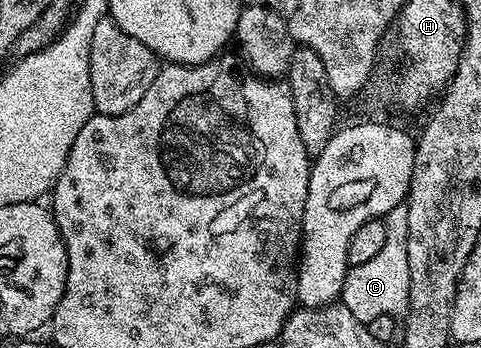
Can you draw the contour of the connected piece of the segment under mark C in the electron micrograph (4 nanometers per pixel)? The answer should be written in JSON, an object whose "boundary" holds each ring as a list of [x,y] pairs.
{"boundary":[[[406,208],[389,211],[383,221],[385,243],[367,263],[352,265],[342,285],[340,302],[347,306],[358,322],[367,324],[380,315],[402,318],[409,307],[409,251],[407,250],[407,228],[409,215]]]}

